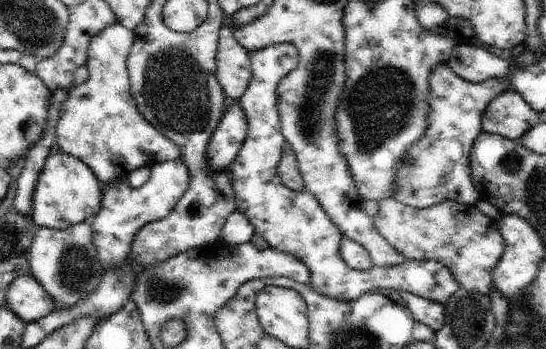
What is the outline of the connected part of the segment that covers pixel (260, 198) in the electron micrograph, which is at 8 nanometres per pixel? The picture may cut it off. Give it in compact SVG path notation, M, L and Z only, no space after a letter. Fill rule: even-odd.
M277 43L267 46L259 52L251 52L251 68L253 80L249 88L237 101L247 118L247 136L230 166L227 178L233 184L239 212L247 216L257 234L267 241L269 248L277 252L293 254L301 260L309 270L309 288L313 288L321 296L329 296L335 300L353 302L359 296L372 292L377 288L409 291L414 295L447 304L453 294L457 294L459 283L453 273L440 262L406 260L397 266L373 266L366 271L352 269L341 258L340 250L344 236L339 228L331 222L327 212L323 210L317 198L307 192L289 190L281 184L276 173L278 158L282 156L283 136L279 111L277 108L277 84L299 64L299 51L291 43Z

